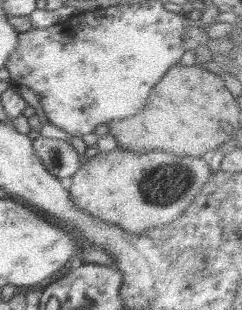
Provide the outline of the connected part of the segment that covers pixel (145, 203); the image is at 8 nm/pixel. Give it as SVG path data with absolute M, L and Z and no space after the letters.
M116 147L108 153L97 153L88 157L84 164L69 177L70 186L67 187L69 197L78 209L84 213L107 223L115 225L126 233L140 233L145 229L166 225L174 219L180 211L196 197L204 183L208 181L211 171L207 166L206 157L174 157L168 153L142 153L134 155L122 148Z

